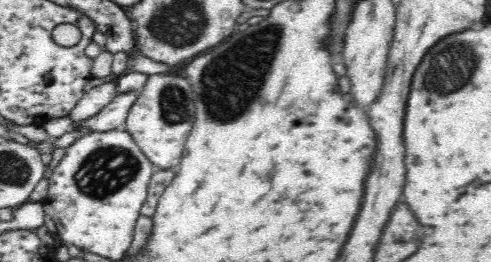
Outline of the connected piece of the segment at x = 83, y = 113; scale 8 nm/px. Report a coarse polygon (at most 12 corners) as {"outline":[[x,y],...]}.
{"outline":[[116,81],[85,92],[68,117],[79,124],[118,95]]}

